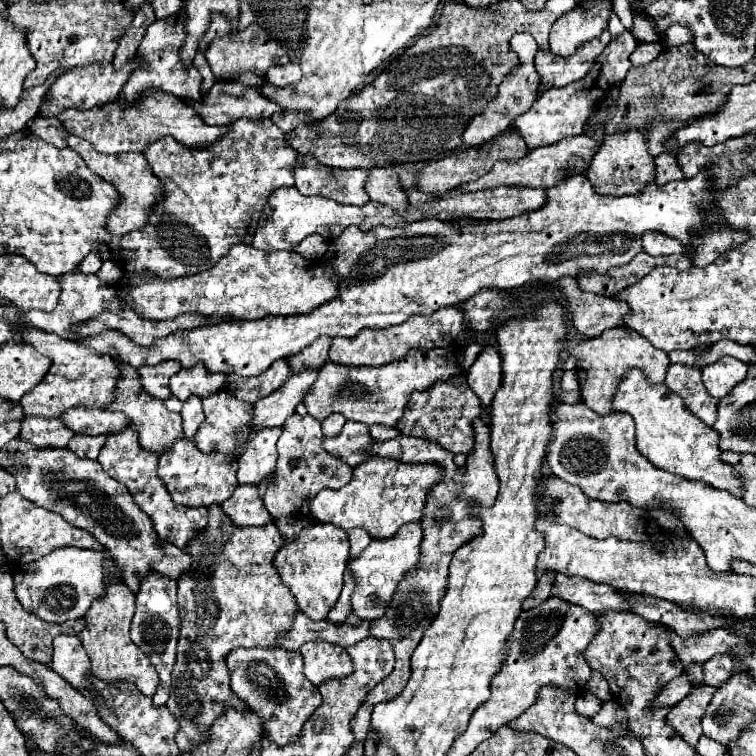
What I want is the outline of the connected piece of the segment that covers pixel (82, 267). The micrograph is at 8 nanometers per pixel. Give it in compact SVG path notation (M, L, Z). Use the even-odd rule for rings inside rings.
M89 255L87 259L83 259L81 263L79 263L79 271L83 271L85 275L89 275L89 273L97 273L99 271L99 267L101 267L101 257L99 255Z

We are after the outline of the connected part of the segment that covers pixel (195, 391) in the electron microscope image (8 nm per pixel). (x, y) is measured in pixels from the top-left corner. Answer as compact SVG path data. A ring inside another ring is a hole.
M201 363L191 367L191 369L181 369L179 373L175 373L171 377L171 393L181 399L181 401L187 401L189 395L197 395L197 397L207 397L207 395L213 395L217 393L223 383L225 383L227 375L223 373L209 373Z

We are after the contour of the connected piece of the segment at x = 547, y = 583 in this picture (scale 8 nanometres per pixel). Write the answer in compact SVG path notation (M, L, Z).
M547 569L547 571L543 571L539 575L539 583L537 583L535 591L531 593L531 597L525 599L523 609L533 609L533 607L537 607L539 603L543 603L543 601L547 601L551 597L551 575L557 575L557 573Z

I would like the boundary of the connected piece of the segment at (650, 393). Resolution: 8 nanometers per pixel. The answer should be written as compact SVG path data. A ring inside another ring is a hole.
M639 369L629 371L629 375L619 383L613 409L629 413L635 419L637 449L657 469L681 475L691 481L703 481L717 489L727 489L737 499L743 497L743 481L735 477L731 465L721 459L719 433L691 415L681 397L669 391L663 383L651 385Z

